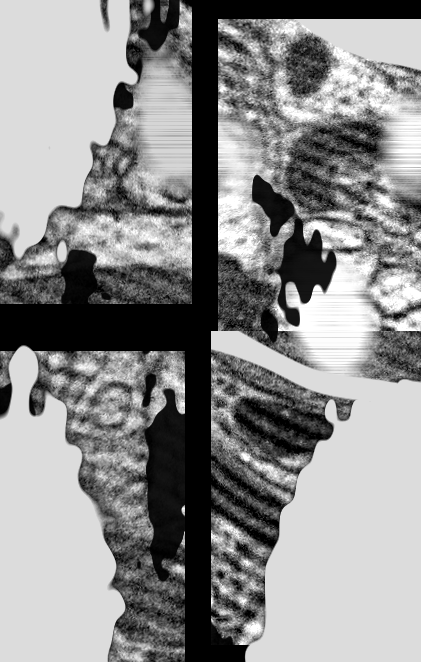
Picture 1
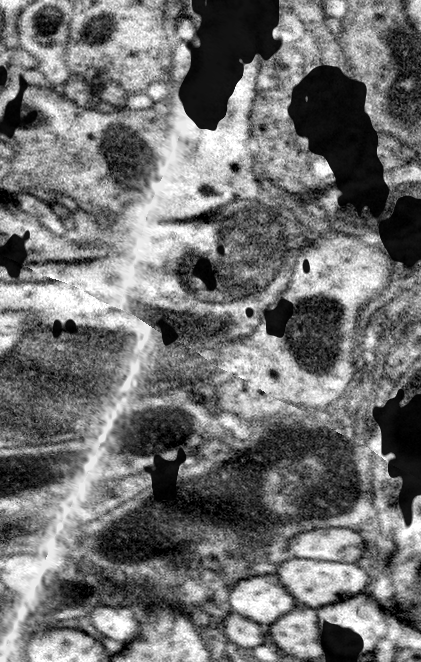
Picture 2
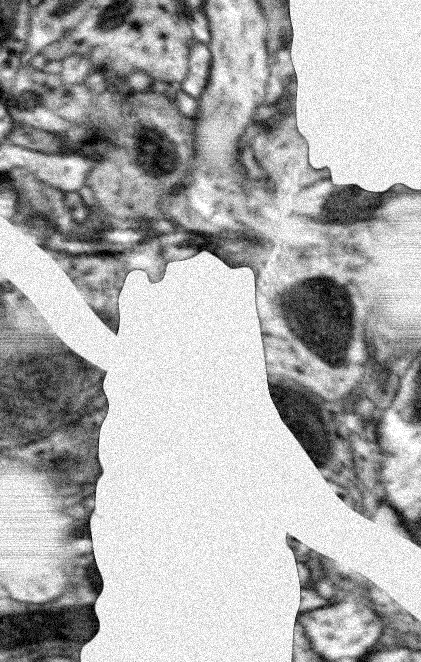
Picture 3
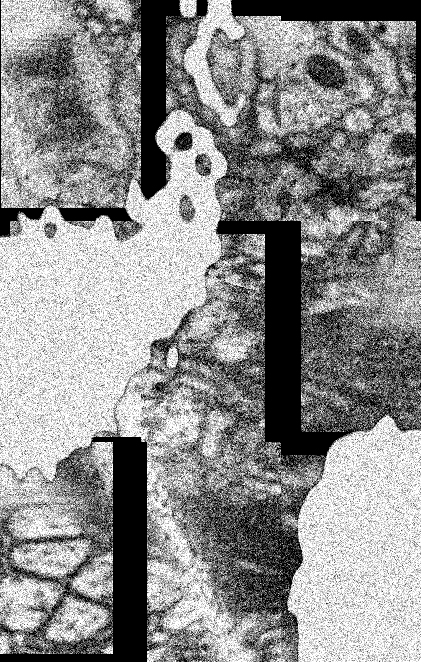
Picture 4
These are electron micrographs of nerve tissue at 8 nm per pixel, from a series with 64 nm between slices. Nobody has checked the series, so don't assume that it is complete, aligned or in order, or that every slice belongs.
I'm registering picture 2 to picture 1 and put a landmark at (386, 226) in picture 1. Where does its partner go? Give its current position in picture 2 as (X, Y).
(264, 531)

